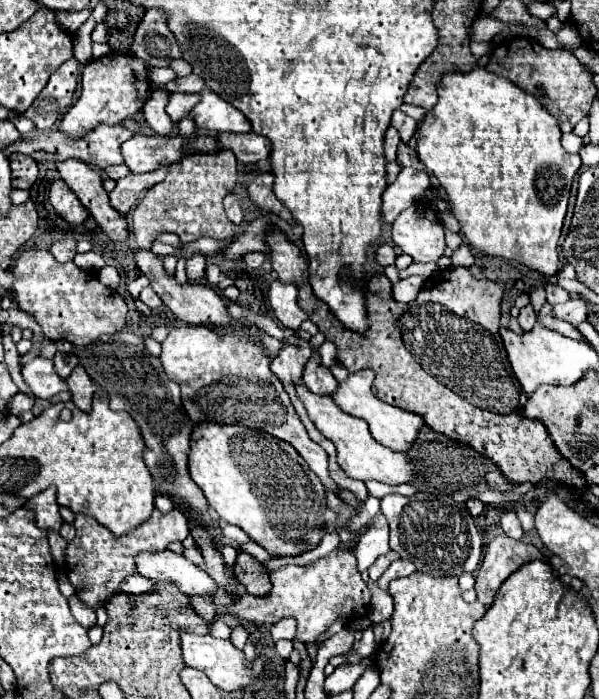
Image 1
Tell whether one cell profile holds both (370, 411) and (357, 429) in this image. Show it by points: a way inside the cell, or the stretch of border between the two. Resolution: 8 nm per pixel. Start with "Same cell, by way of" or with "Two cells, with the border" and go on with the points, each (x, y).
Two cells, with the border (332, 397), (334, 402), (346, 414), (365, 420), (368, 423), (372, 436), (380, 444), (391, 448), (394, 452), (409, 453)

